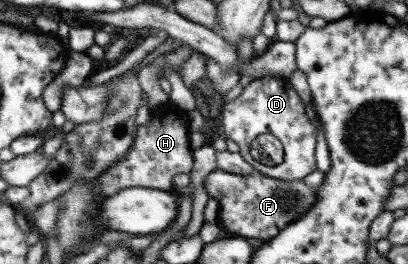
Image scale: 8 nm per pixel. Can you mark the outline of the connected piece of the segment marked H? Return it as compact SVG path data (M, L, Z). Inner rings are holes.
M168 101L150 112L151 120L143 126L136 126L136 133L123 159L108 167L96 180L104 197L115 195L126 187L149 187L171 191L172 179L178 173L188 174L192 168L192 149L187 130L187 111Z

